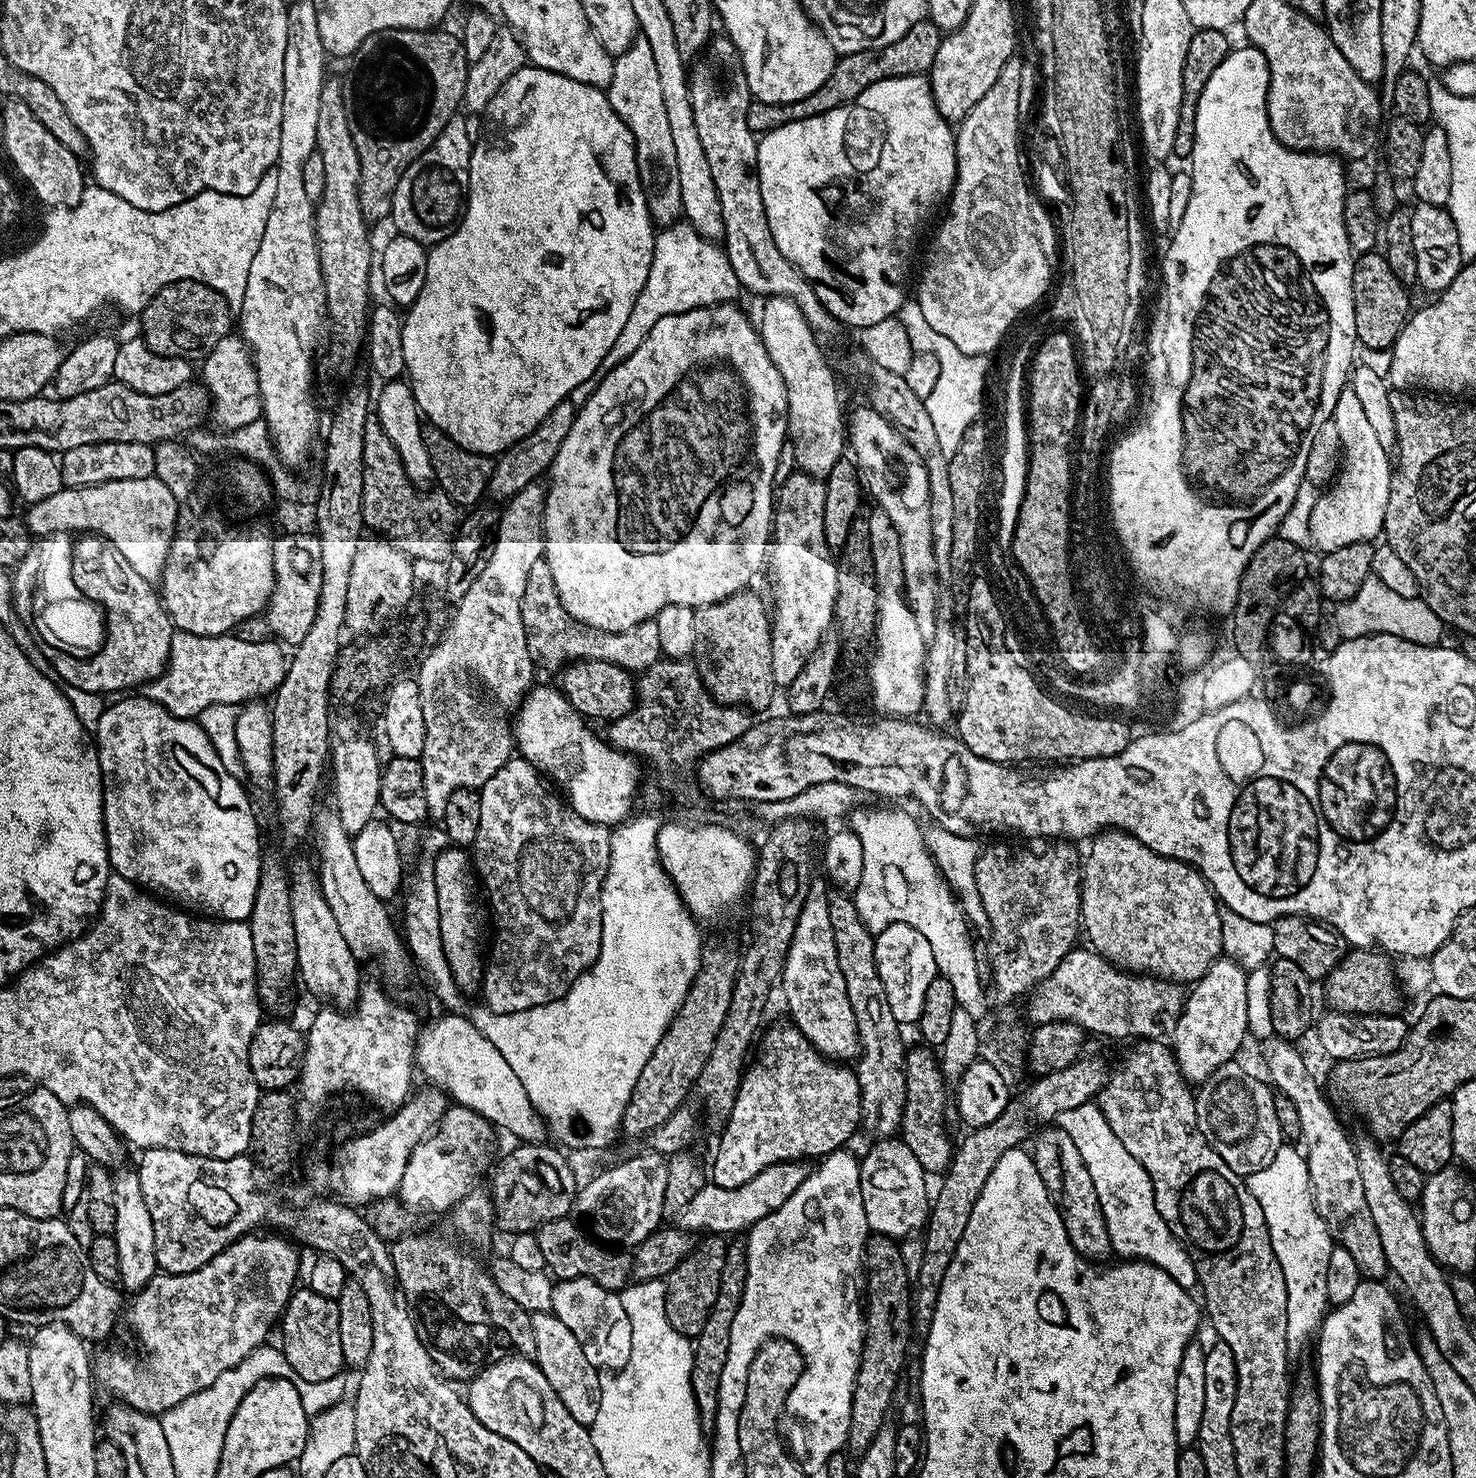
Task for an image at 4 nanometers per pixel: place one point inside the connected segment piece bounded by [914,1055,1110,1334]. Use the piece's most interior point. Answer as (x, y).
(1049, 1096)

